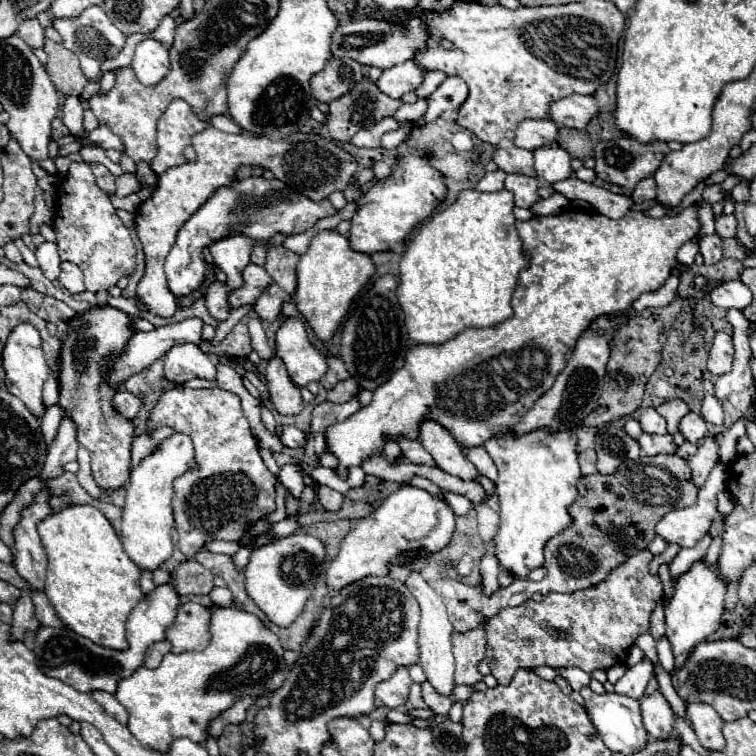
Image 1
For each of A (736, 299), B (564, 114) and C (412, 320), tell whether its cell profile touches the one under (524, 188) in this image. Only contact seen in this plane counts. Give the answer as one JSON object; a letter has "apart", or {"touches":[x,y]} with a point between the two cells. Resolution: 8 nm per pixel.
{"A":"apart","B":"apart","C":{"touches":[512,194]}}

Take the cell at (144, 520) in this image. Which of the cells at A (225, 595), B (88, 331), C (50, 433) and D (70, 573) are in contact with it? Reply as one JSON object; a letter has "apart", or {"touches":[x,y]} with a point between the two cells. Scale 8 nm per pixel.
{"A":"apart","B":{"touches":[129,476]},"C":"apart","D":{"touches":[128,554]}}

